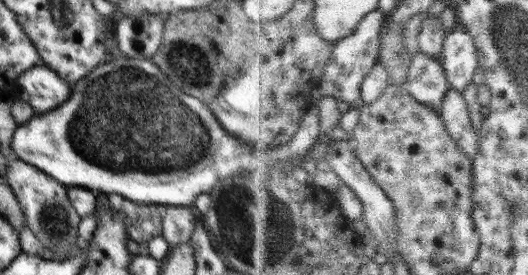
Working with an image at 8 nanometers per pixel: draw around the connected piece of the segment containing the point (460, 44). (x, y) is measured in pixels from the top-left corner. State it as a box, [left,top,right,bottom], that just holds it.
[442,32,480,91]

